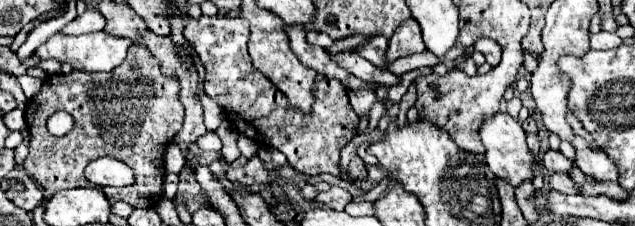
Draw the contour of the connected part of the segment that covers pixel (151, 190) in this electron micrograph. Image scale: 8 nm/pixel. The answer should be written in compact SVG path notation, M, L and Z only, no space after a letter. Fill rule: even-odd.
M131 44L123 64L119 64L111 72L73 70L71 74L47 76L39 94L29 100L25 118L33 140L29 146L29 158L25 160L23 168L45 190L45 194L51 196L59 190L69 190L69 188L91 188L93 184L89 184L89 180L85 180L83 176L85 166L99 156L113 156L137 172L137 182L129 188L103 188L103 194L107 196L107 200L111 204L115 204L117 200L123 200L133 208L153 208L163 194L165 148L183 126L183 106L179 102L179 80L177 76L165 76L161 72L161 62L143 44ZM61 110L69 112L75 124L69 134L57 138L47 132L47 118Z

